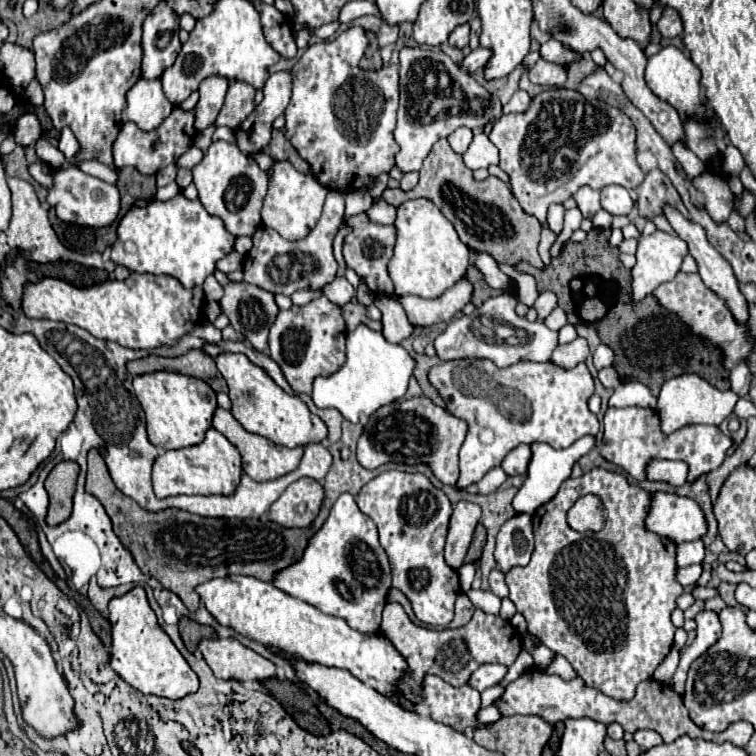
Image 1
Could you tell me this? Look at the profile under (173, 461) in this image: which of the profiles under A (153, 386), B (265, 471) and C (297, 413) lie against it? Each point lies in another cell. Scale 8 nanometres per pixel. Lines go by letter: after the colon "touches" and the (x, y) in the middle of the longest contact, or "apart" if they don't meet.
A: touches (188, 445)
B: touches (232, 445)
C: apart

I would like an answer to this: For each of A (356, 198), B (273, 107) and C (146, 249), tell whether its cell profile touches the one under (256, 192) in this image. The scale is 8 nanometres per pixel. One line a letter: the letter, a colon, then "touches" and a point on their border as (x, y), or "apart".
A: apart
B: touches (240, 150)
C: touches (216, 217)

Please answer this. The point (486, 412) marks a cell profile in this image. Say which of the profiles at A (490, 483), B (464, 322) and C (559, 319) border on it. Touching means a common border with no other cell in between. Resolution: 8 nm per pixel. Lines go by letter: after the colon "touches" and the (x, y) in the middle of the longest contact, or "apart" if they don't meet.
A: touches (482, 476)
B: touches (494, 363)
C: apart

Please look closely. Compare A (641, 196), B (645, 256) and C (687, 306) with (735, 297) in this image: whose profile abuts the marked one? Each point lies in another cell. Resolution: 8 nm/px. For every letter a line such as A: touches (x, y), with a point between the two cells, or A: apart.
A: touches (675, 209)
B: touches (685, 242)
C: touches (721, 299)

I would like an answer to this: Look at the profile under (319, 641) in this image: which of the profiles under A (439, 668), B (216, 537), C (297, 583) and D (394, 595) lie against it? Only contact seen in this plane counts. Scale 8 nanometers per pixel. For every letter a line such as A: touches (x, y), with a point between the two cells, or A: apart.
A: touches (399, 654)
B: touches (225, 577)
C: touches (322, 611)
D: apart

